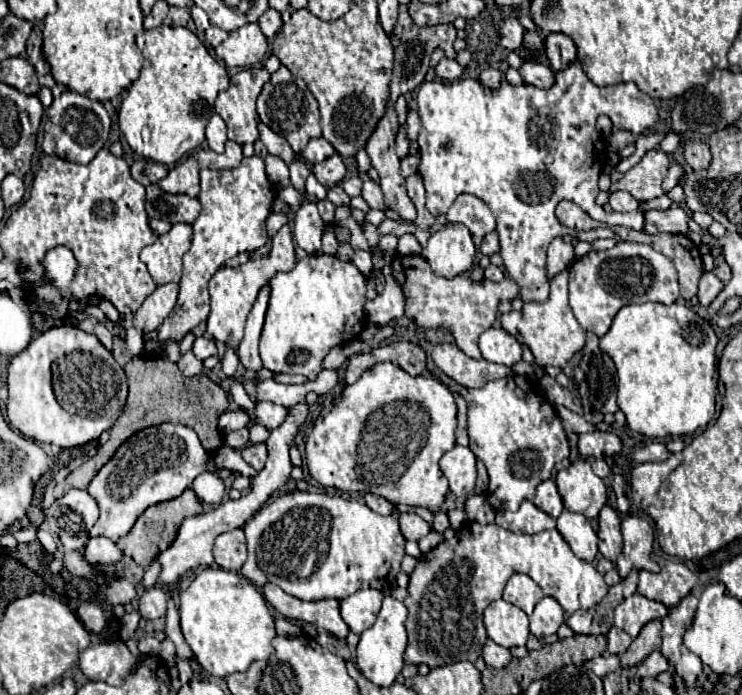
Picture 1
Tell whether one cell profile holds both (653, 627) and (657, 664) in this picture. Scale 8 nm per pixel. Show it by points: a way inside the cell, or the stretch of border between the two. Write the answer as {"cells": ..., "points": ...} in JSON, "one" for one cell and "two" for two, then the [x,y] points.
{"cells":"two","points":[[636,667],[640,662],[642,662],[642,660],[648,658],[648,656],[650,656],[650,654],[654,650],[659,649]]}

